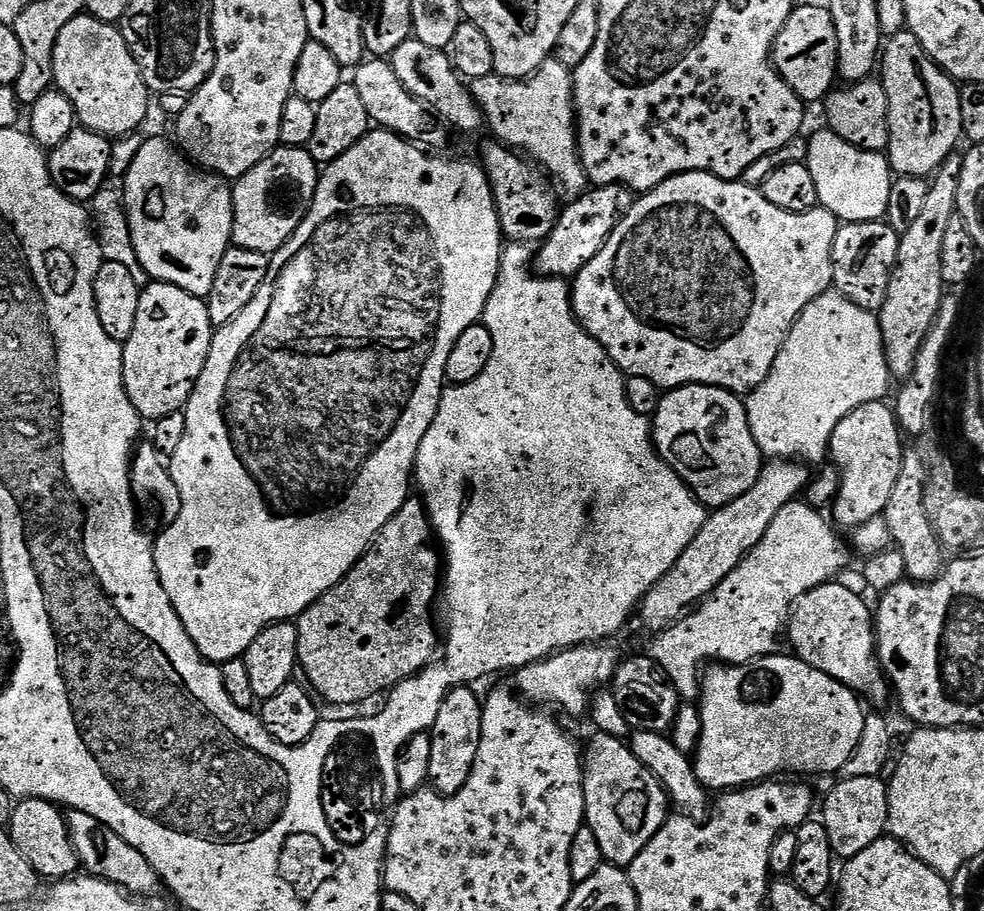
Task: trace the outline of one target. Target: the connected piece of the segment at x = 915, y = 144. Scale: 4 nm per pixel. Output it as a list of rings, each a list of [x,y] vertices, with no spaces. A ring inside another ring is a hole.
[[[902,31],[891,37],[882,48],[882,83],[888,99],[888,129],[890,138],[886,155],[892,165],[893,173],[900,176],[918,176],[928,178],[948,161],[949,156],[957,151],[956,143],[962,140],[964,123],[962,122],[962,106],[960,105],[961,89],[953,80],[932,61],[930,54],[918,42],[913,32]]]

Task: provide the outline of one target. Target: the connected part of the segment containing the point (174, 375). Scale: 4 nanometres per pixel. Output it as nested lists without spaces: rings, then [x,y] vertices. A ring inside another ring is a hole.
[[[149,283],[140,293],[138,318],[134,318],[134,330],[124,346],[124,385],[130,402],[145,421],[155,422],[164,416],[181,411],[192,396],[194,386],[206,366],[214,335],[214,325],[208,313],[207,303],[201,297],[190,294],[173,284]]]

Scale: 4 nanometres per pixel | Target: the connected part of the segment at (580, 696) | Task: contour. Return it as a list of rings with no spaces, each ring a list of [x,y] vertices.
[[[604,642],[582,644],[579,648],[565,648],[563,652],[557,652],[554,656],[547,656],[545,660],[527,664],[525,668],[521,668],[515,673],[517,684],[515,684],[515,687],[518,689],[519,695],[533,705],[548,706],[544,704],[553,704],[554,707],[561,708],[568,716],[580,716],[583,712],[585,715],[589,711],[590,697],[593,695],[594,690],[607,685],[616,674],[617,664],[621,663],[622,656],[619,656],[614,649],[608,647],[612,646]]]

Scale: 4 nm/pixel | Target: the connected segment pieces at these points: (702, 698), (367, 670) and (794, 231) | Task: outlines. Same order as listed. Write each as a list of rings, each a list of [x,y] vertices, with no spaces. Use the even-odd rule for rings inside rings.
[[[780,655],[762,656],[750,664],[712,666],[703,673],[702,693],[698,698],[701,736],[694,751],[694,763],[696,777],[705,788],[746,788],[788,774],[784,772],[805,772],[808,776],[820,776],[823,772],[836,774],[854,755],[866,717],[866,709],[860,705],[861,697],[795,655]]]
[[[409,498],[398,514],[382,526],[364,557],[325,596],[318,597],[298,617],[296,658],[302,672],[308,675],[307,683],[321,701],[360,704],[379,692],[387,693],[433,663],[435,656],[432,655],[438,652],[438,636],[436,640],[432,603],[436,596],[438,600],[438,589],[442,584],[442,556],[437,549],[436,552],[432,549],[432,540],[434,544],[434,529],[423,499]]]
[[[683,172],[643,193],[633,203],[632,209],[620,219],[606,246],[602,246],[602,250],[594,254],[594,258],[590,258],[590,262],[571,281],[572,311],[576,313],[576,321],[604,347],[606,354],[625,377],[650,378],[650,382],[662,390],[684,388],[688,384],[705,384],[725,388],[727,392],[747,394],[766,382],[802,310],[806,310],[814,298],[833,287],[832,251],[837,227],[836,216],[819,206],[811,208],[809,212],[782,210],[774,206],[774,202],[766,202],[760,188],[751,188],[740,180],[724,180],[713,172]]]

